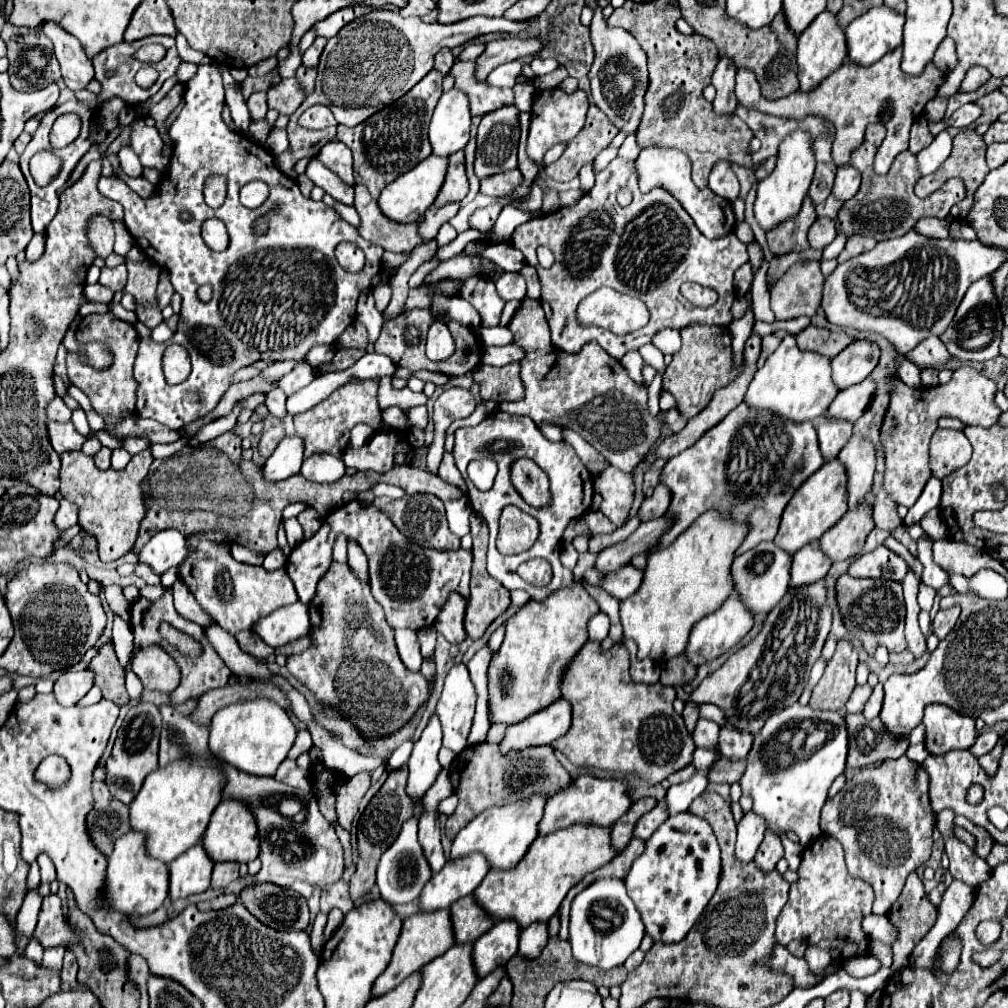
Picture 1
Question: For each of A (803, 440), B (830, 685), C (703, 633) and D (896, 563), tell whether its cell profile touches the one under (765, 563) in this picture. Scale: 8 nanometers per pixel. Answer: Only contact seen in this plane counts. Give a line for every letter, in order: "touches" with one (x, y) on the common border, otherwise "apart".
A: touches (748, 549)
B: apart
C: touches (744, 602)
D: apart

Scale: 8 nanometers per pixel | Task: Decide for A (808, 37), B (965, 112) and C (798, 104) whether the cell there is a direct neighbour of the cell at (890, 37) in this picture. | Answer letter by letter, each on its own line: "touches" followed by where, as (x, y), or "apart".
A: touches (846, 43)
B: apart
C: touches (875, 61)

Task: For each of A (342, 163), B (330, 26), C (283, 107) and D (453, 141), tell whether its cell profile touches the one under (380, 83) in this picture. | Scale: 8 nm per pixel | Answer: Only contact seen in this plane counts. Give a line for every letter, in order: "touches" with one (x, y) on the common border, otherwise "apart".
A: touches (322, 148)
B: touches (350, 21)
C: touches (298, 106)
D: apart

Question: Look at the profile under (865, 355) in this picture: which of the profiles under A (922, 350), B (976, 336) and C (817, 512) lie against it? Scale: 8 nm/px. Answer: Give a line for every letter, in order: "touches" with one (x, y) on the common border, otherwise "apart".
A: apart
B: apart
C: apart

